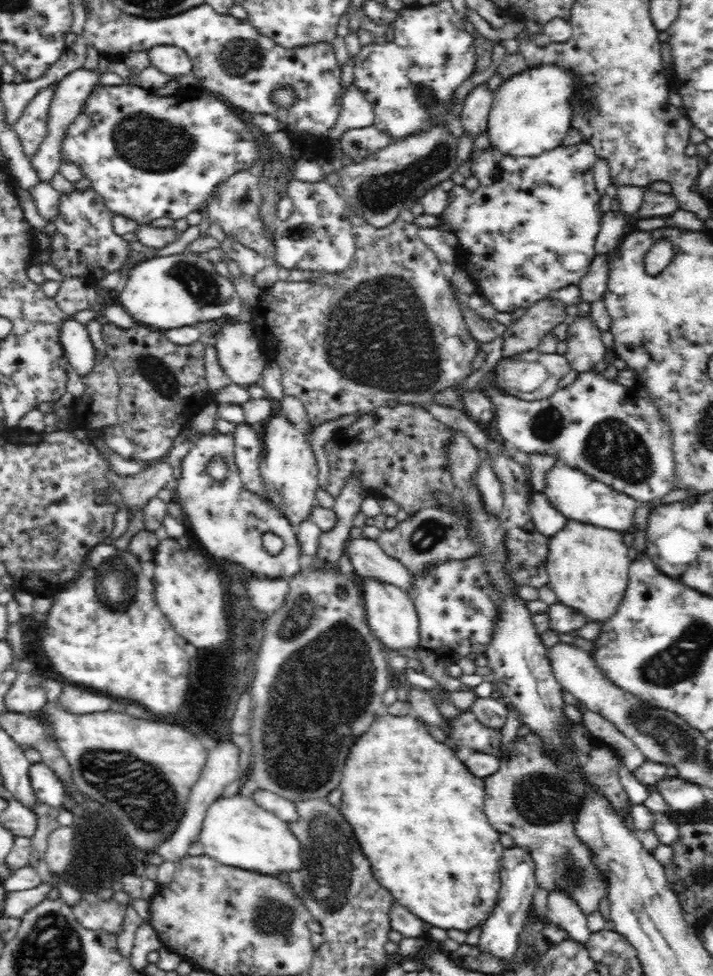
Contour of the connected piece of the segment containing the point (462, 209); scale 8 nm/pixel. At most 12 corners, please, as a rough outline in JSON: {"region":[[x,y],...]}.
{"region":[[583,139],[472,151],[438,228],[497,311],[580,286],[604,214]]}

